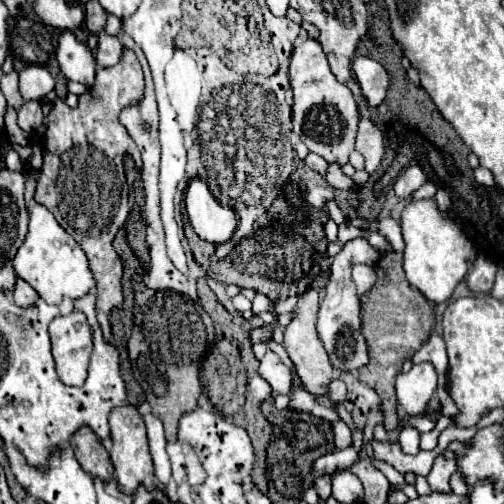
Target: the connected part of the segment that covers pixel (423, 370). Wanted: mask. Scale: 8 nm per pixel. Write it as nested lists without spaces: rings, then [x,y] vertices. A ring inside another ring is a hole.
[[[431,362],[415,364],[409,372],[397,374],[397,400],[399,406],[415,416],[427,408],[433,392],[437,390],[437,370]]]

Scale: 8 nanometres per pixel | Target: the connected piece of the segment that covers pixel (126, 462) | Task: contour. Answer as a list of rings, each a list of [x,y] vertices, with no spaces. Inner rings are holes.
[[[125,404],[125,406],[115,406],[109,414],[109,426],[111,426],[111,462],[115,466],[115,478],[119,482],[119,490],[125,494],[135,494],[135,488],[139,484],[145,484],[147,488],[155,486],[155,474],[153,474],[153,462],[149,454],[149,440],[147,440],[147,430],[145,430],[145,420],[139,414],[137,406]]]

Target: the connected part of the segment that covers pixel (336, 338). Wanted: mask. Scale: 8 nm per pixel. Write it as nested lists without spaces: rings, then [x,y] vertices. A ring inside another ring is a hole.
[[[353,238],[349,240],[343,250],[333,258],[331,264],[331,276],[327,282],[327,294],[321,300],[321,310],[319,310],[319,320],[317,320],[317,332],[319,338],[323,340],[327,354],[331,358],[333,368],[337,370],[357,370],[363,364],[367,364],[367,346],[365,338],[361,334],[361,302],[359,296],[355,294],[355,286],[351,280],[351,268],[355,262],[377,262],[383,256],[381,250],[373,248],[365,238]]]

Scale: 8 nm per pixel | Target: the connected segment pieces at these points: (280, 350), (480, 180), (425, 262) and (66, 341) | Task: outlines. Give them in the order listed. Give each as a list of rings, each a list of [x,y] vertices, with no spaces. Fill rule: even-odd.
[[[273,338],[267,341],[268,347],[275,352],[278,356],[280,356],[282,362],[287,365],[287,367],[293,371],[293,363],[290,360],[286,350],[284,349],[282,344],[278,344]]]
[[[483,166],[475,168],[473,174],[475,174],[475,182],[477,182],[477,184],[483,184],[483,186],[493,186],[493,184],[495,184],[493,174],[491,174],[487,168],[483,168]]]
[[[411,200],[401,214],[401,230],[405,238],[403,270],[411,286],[419,288],[433,304],[447,302],[455,286],[465,278],[469,262],[473,260],[473,244],[467,234],[451,220],[443,216],[435,200]]]
[[[73,310],[67,316],[53,318],[49,334],[59,380],[65,386],[83,386],[87,378],[89,356],[93,352],[91,328],[85,314]]]

